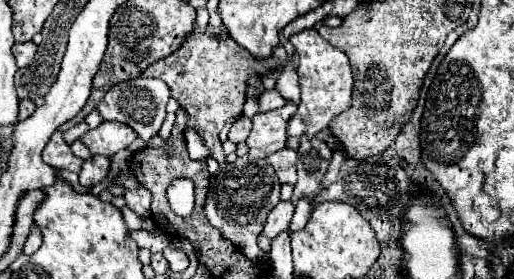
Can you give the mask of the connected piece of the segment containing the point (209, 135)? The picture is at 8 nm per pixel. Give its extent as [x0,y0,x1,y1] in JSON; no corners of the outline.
[141,25,287,165]

